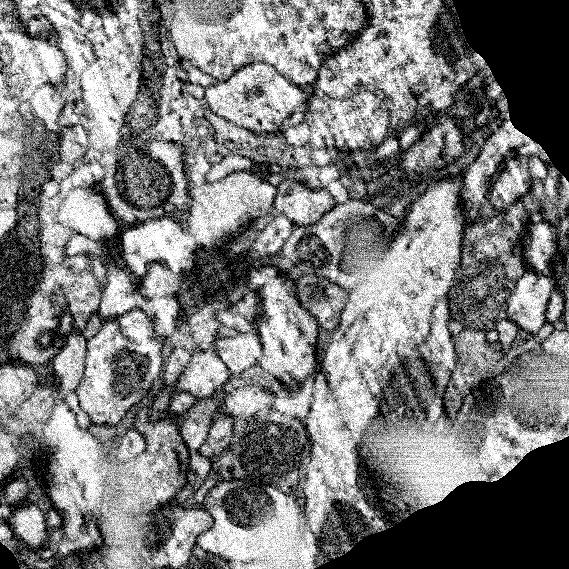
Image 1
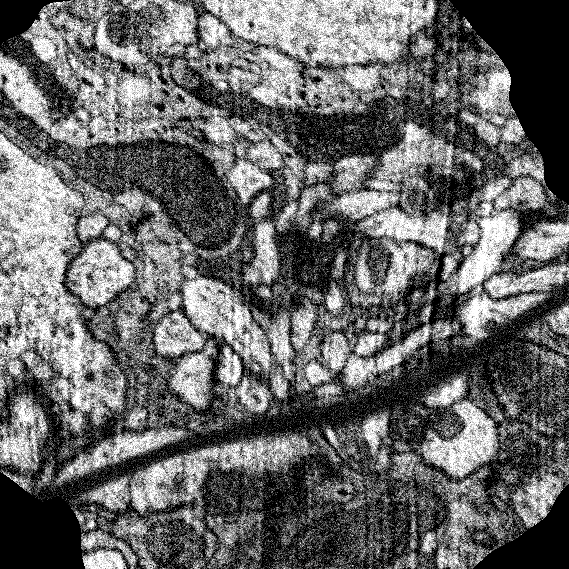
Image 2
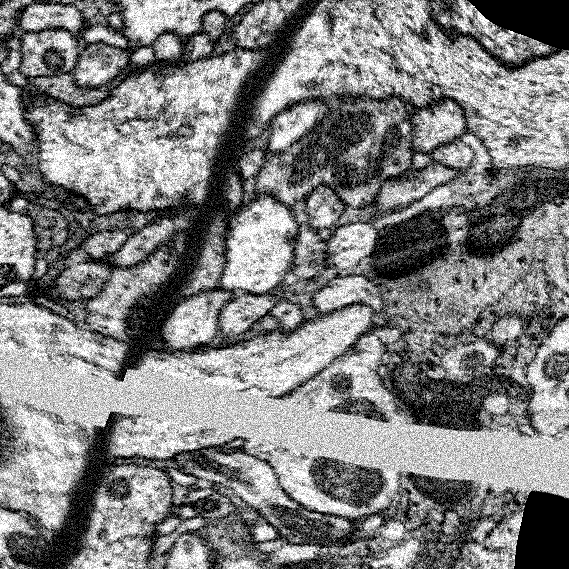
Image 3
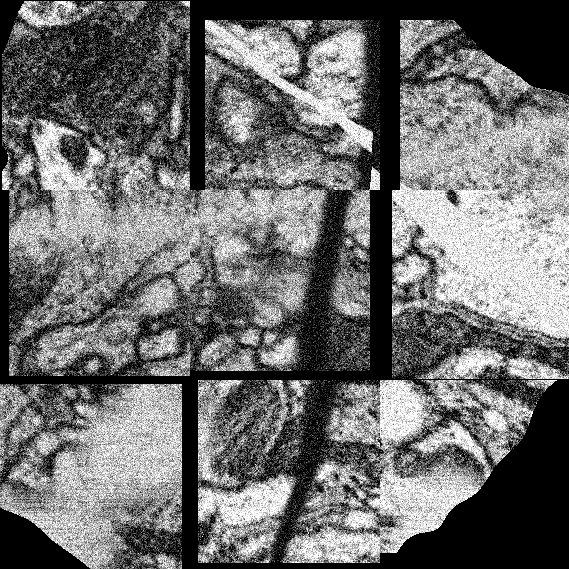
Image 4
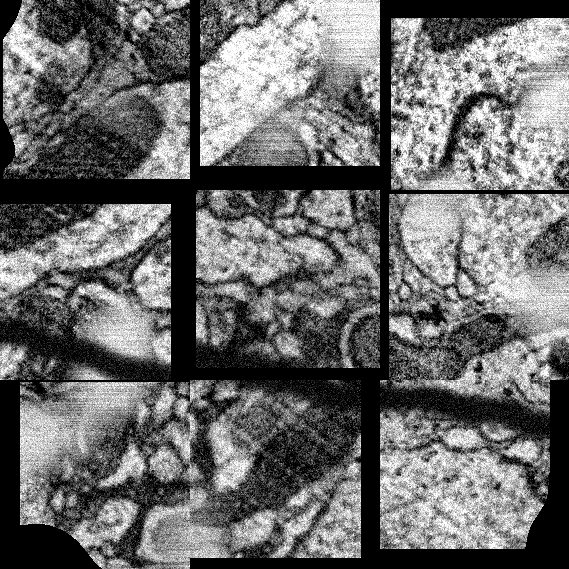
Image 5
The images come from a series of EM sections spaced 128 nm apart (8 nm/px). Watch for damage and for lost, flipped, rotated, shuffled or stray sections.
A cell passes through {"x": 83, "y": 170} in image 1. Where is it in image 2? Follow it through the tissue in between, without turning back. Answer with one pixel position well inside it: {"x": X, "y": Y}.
{"x": 247, "y": 180}

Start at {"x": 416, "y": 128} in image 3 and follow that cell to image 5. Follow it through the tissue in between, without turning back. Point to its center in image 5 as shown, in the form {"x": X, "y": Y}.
{"x": 430, "y": 233}

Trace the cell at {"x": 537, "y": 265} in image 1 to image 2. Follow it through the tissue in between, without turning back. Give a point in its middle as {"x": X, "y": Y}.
{"x": 108, "y": 564}

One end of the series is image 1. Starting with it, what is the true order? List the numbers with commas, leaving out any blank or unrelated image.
1, 5, 2, 4, 3

